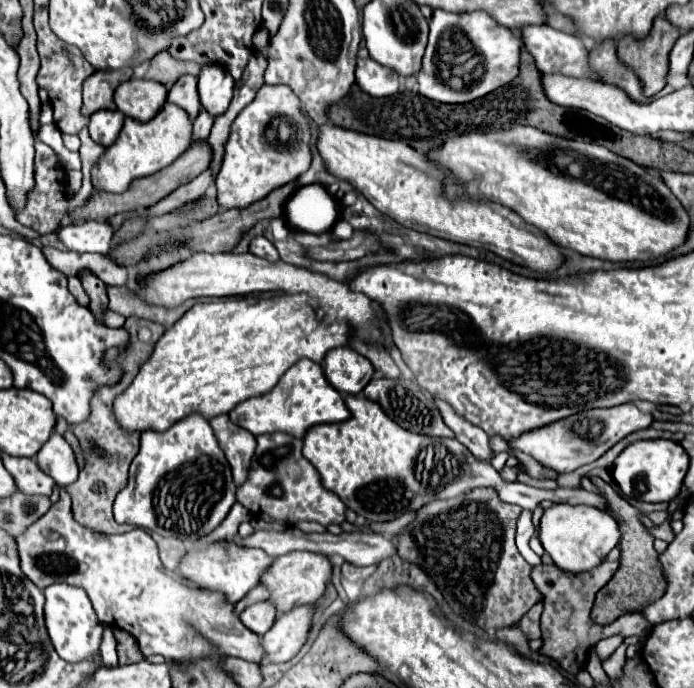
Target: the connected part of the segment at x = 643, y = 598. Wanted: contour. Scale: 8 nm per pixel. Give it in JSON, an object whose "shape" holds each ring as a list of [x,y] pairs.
{"shape":[[[592,478],[592,482],[600,488],[602,496],[608,500],[608,504],[612,508],[612,514],[616,516],[616,520],[620,524],[620,532],[622,532],[622,540],[620,540],[620,546],[622,546],[620,568],[616,570],[612,580],[596,594],[596,602],[594,602],[594,608],[592,608],[592,620],[596,624],[612,624],[622,614],[642,612],[648,604],[656,602],[658,598],[662,598],[664,592],[666,592],[666,578],[664,578],[662,566],[658,562],[658,552],[652,546],[654,538],[648,536],[644,524],[640,522],[640,514],[642,512],[638,512],[622,496],[618,496],[604,480]]]}

